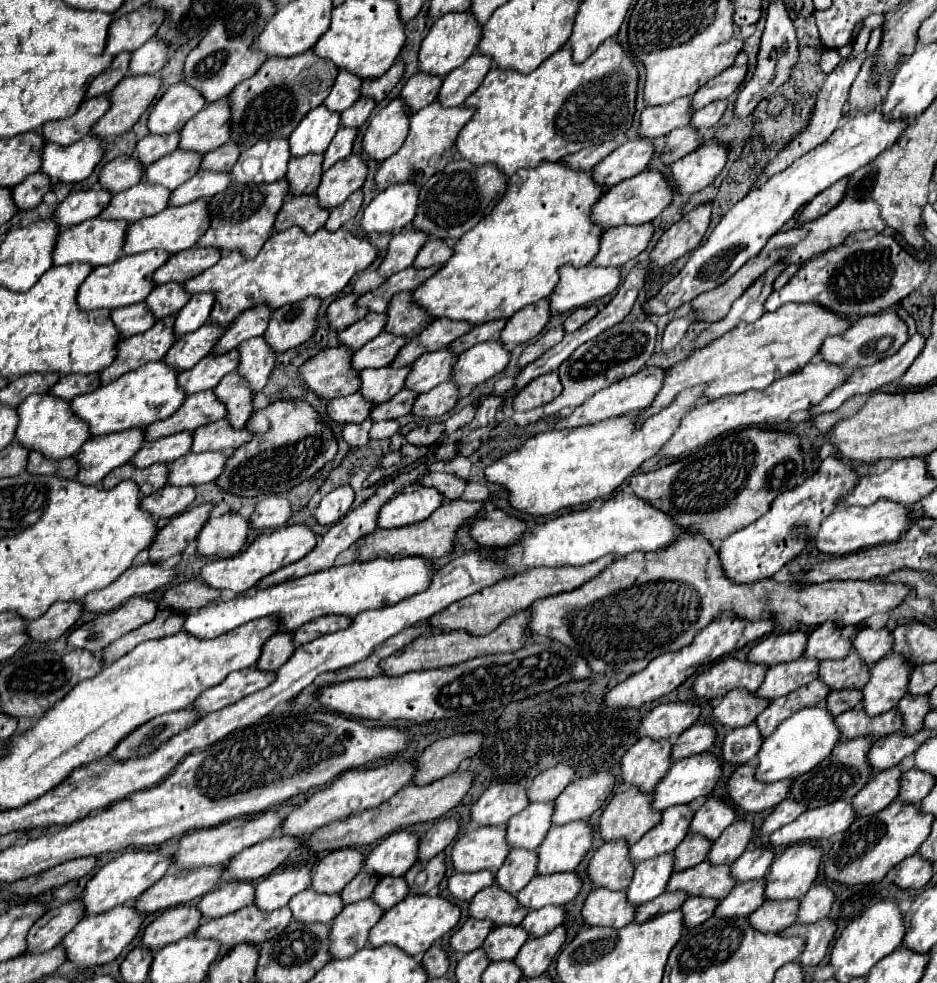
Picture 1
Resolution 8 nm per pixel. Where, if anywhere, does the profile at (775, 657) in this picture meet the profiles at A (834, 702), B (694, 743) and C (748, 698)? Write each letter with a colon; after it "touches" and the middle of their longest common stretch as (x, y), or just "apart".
A: apart
B: apart
C: apart

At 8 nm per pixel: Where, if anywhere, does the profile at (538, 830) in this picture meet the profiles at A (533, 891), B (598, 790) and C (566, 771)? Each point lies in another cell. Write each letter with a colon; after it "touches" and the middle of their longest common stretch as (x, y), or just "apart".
A: apart
B: touches (552, 814)
C: touches (543, 801)

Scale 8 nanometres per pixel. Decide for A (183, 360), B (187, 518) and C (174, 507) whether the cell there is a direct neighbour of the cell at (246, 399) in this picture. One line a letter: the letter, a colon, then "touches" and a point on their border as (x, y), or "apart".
A: apart
B: apart
C: apart

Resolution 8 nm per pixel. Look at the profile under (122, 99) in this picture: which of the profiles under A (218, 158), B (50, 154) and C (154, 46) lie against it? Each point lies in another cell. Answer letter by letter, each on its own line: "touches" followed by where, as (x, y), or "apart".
A: apart
B: touches (98, 136)
C: touches (144, 73)

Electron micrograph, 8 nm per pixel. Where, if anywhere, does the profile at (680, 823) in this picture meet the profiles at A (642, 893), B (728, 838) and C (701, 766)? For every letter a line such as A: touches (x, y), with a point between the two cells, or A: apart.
A: touches (654, 857)
B: apart
C: touches (675, 805)

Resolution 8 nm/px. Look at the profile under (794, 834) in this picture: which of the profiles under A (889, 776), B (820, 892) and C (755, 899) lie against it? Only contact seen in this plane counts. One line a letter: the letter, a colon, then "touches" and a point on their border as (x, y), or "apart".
A: touches (853, 809)
B: apart
C: apart

